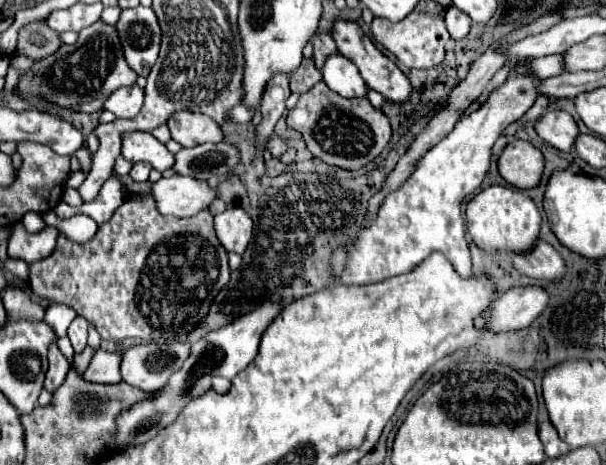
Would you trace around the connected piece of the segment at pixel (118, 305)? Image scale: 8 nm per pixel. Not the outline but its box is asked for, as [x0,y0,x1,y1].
[28,194,228,342]

